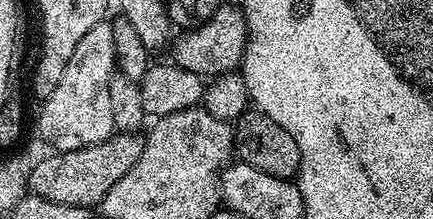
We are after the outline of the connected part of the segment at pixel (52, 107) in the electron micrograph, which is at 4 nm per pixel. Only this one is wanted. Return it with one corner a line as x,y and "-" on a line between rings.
105,19
90,27
86,35
74,47
74,55
70,55
70,63
66,63
66,72
62,80
50,95
43,98
44,107
40,111
38,125
41,137
50,145
53,150
69,153
82,147
90,147
94,143
102,143
107,137
112,136
116,129
114,115
110,112
110,79
117,72
117,61
114,47
113,22

